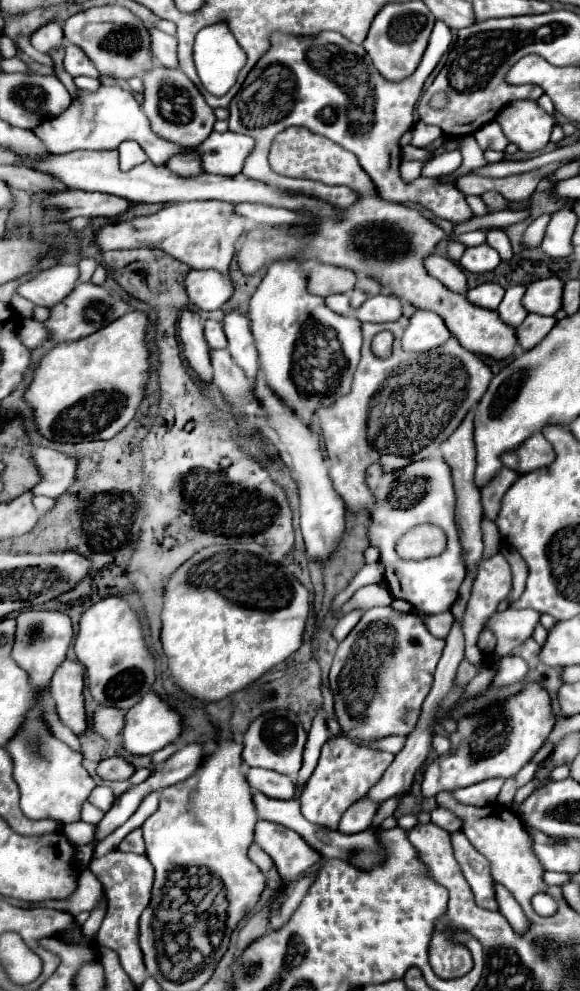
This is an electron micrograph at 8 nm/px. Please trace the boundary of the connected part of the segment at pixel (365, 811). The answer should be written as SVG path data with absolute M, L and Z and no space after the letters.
M360 799L360 801L356 801L342 815L338 831L350 835L350 833L360 833L360 831L368 829L372 825L372 819L374 819L378 807L380 807L380 803L376 803L372 799Z

